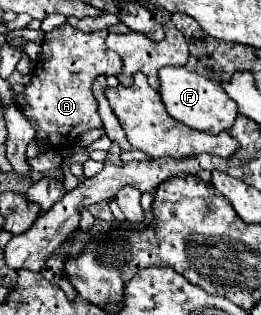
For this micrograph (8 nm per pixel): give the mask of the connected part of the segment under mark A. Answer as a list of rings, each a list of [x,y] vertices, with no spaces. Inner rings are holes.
[[[68,24],[46,32],[42,42],[42,54],[36,62],[36,68],[32,70],[32,82],[26,86],[24,94],[16,94],[32,126],[40,126],[46,130],[50,146],[54,150],[72,146],[74,140],[78,140],[80,134],[86,130],[102,128],[98,106],[92,94],[92,82],[100,74],[120,72],[120,56],[106,48],[106,36],[108,30],[80,32]]]

